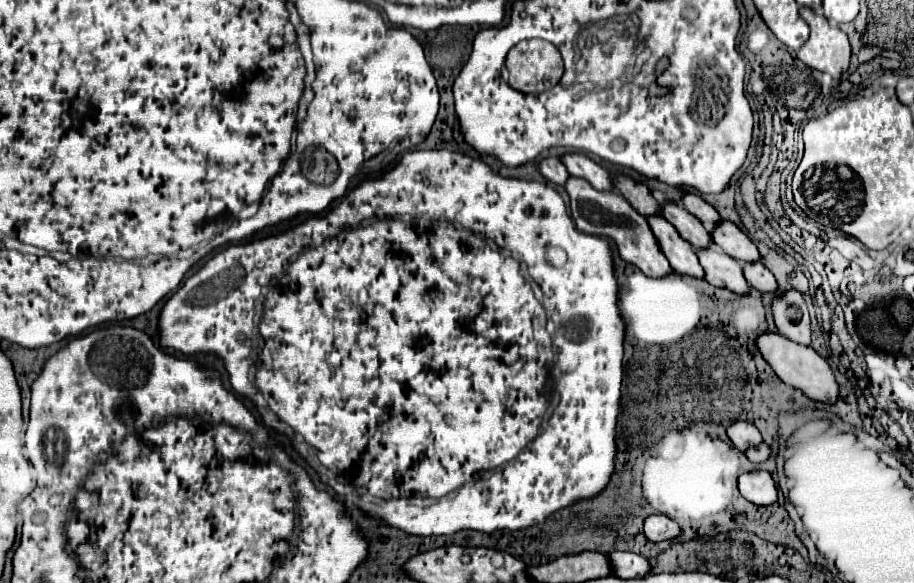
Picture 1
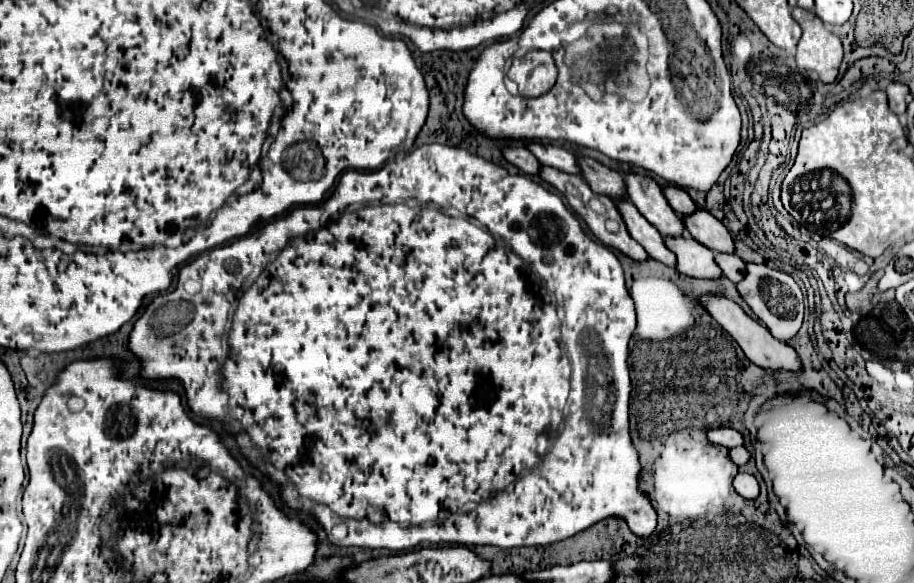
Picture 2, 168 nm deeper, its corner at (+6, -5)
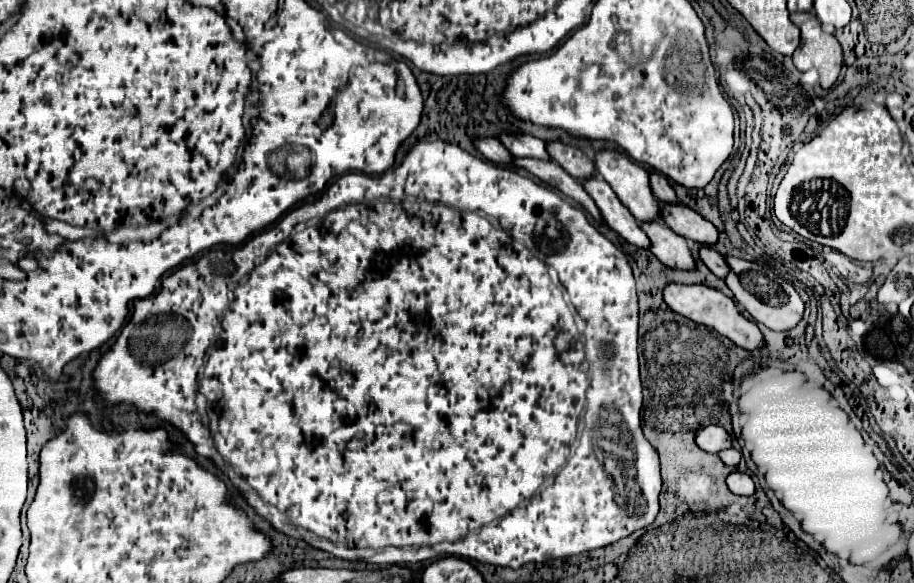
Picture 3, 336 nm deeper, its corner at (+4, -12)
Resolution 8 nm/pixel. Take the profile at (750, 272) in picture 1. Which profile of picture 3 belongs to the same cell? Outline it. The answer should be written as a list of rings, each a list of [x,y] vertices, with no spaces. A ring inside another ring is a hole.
[[[701,245],[701,249],[699,249],[699,259],[707,265],[707,269],[711,271],[711,273],[715,273],[717,277],[725,277],[727,273],[729,273],[729,267],[727,267],[727,263],[725,263],[725,259],[713,249],[713,247],[705,247],[705,245]]]

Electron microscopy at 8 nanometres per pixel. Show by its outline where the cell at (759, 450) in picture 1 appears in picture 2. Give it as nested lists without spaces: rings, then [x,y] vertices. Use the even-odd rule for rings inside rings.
[[[741,446],[741,448],[733,448],[733,450],[729,452],[729,456],[731,456],[731,460],[733,460],[737,466],[745,466],[745,464],[749,462],[749,458],[751,458],[751,452],[749,452],[745,446]]]

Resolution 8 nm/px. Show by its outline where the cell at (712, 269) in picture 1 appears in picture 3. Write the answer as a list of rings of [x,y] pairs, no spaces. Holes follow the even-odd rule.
[[[659,219],[639,223],[639,227],[649,237],[651,245],[649,251],[667,267],[673,269],[695,269],[695,259],[687,247],[687,241],[673,233],[663,221]]]

